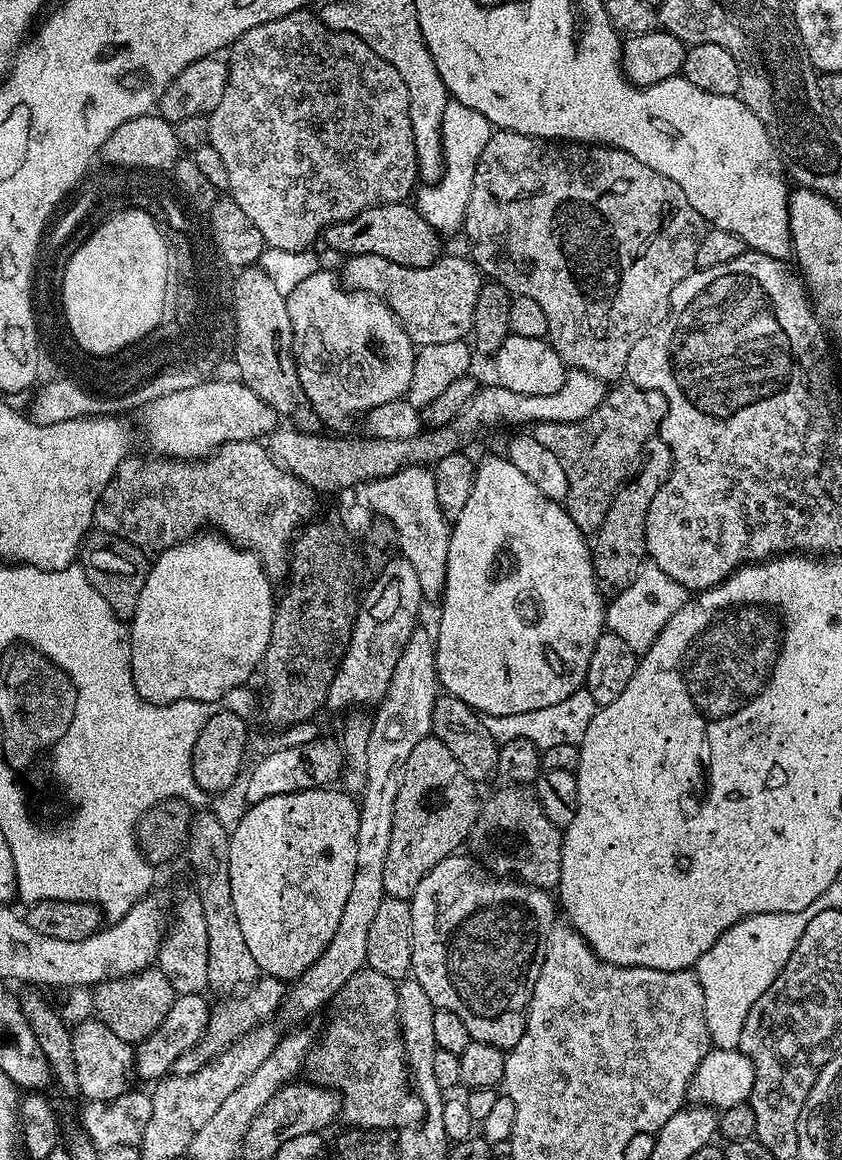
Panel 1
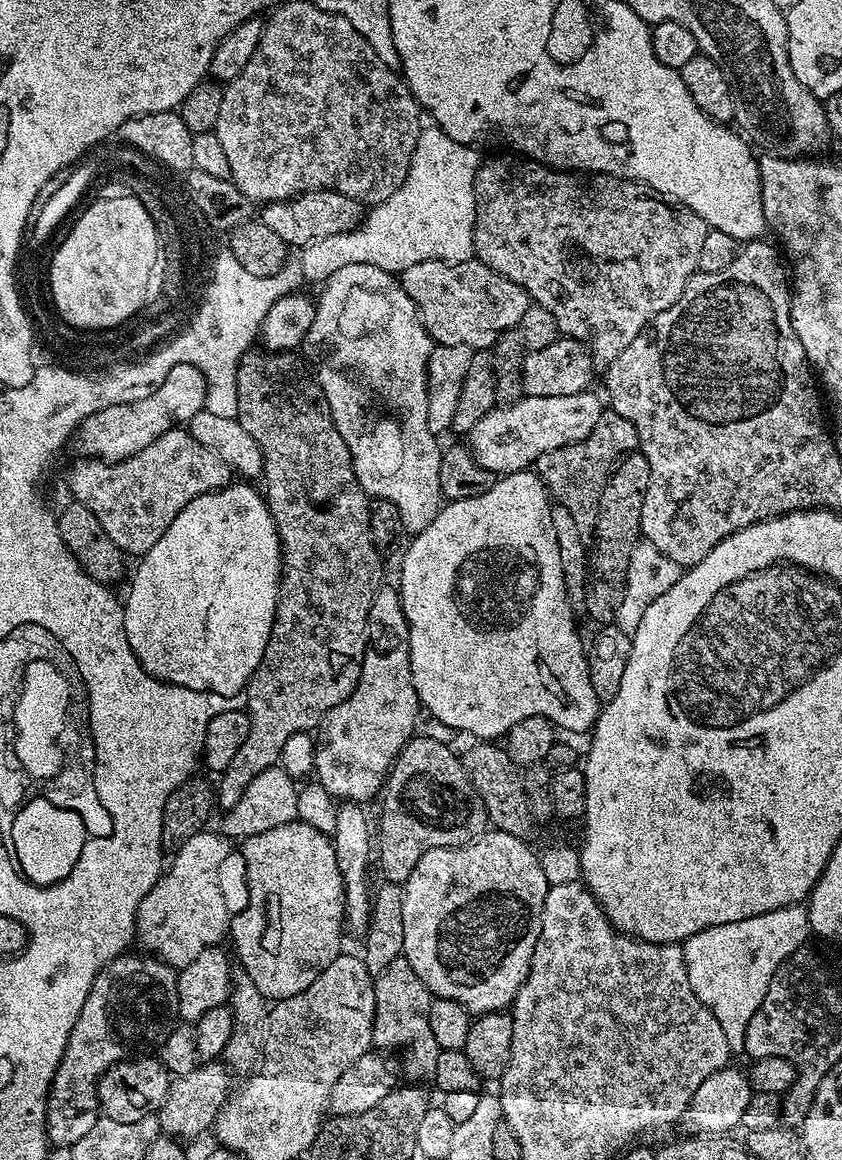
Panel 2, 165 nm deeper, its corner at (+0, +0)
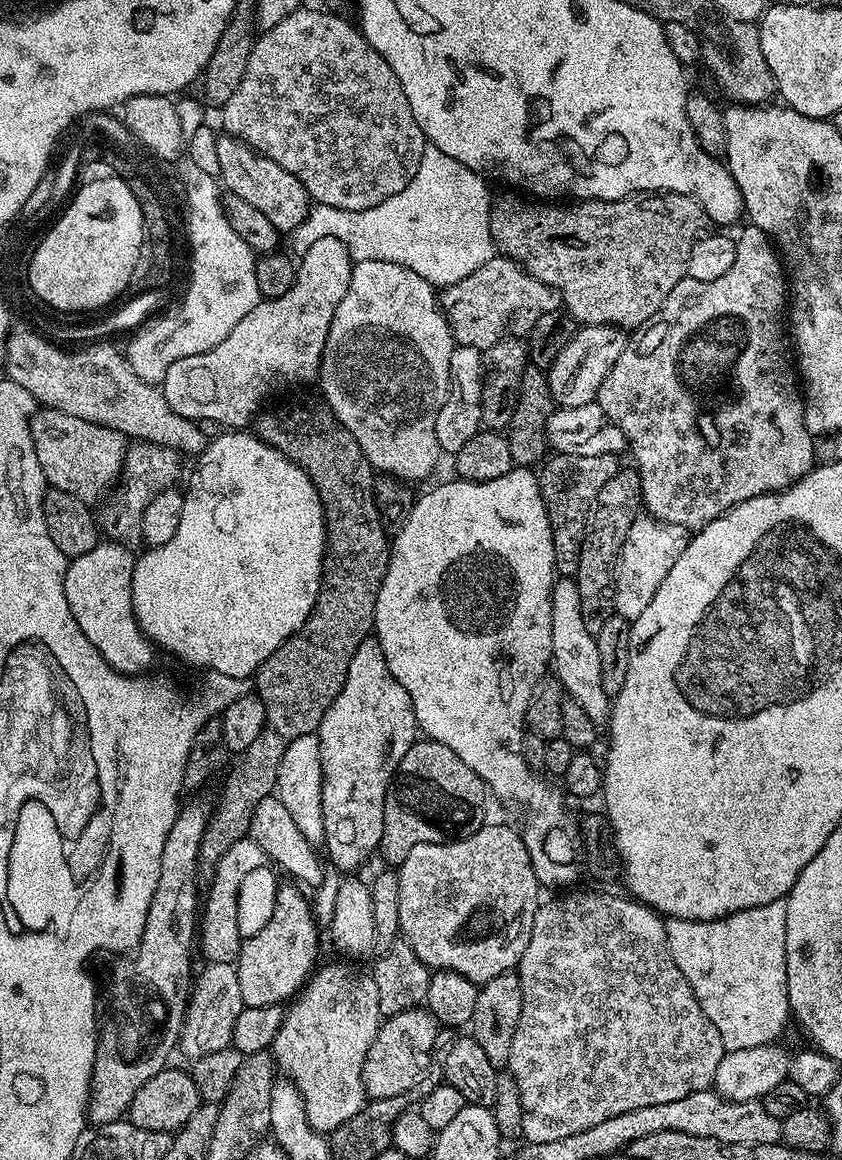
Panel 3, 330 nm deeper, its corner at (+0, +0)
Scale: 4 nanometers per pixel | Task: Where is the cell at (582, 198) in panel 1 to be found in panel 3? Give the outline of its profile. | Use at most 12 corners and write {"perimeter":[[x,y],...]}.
{"perimeter":[[693,196],[492,205],[495,251],[580,326],[647,325]]}

